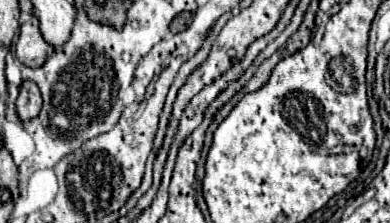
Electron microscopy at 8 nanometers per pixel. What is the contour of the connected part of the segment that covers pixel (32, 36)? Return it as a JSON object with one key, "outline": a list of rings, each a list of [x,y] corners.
{"outline":[[[32,16],[26,20],[20,28],[20,38],[16,44],[16,56],[22,64],[30,68],[40,68],[48,56],[50,56],[50,46],[42,38],[42,32],[38,28],[38,18]]]}

